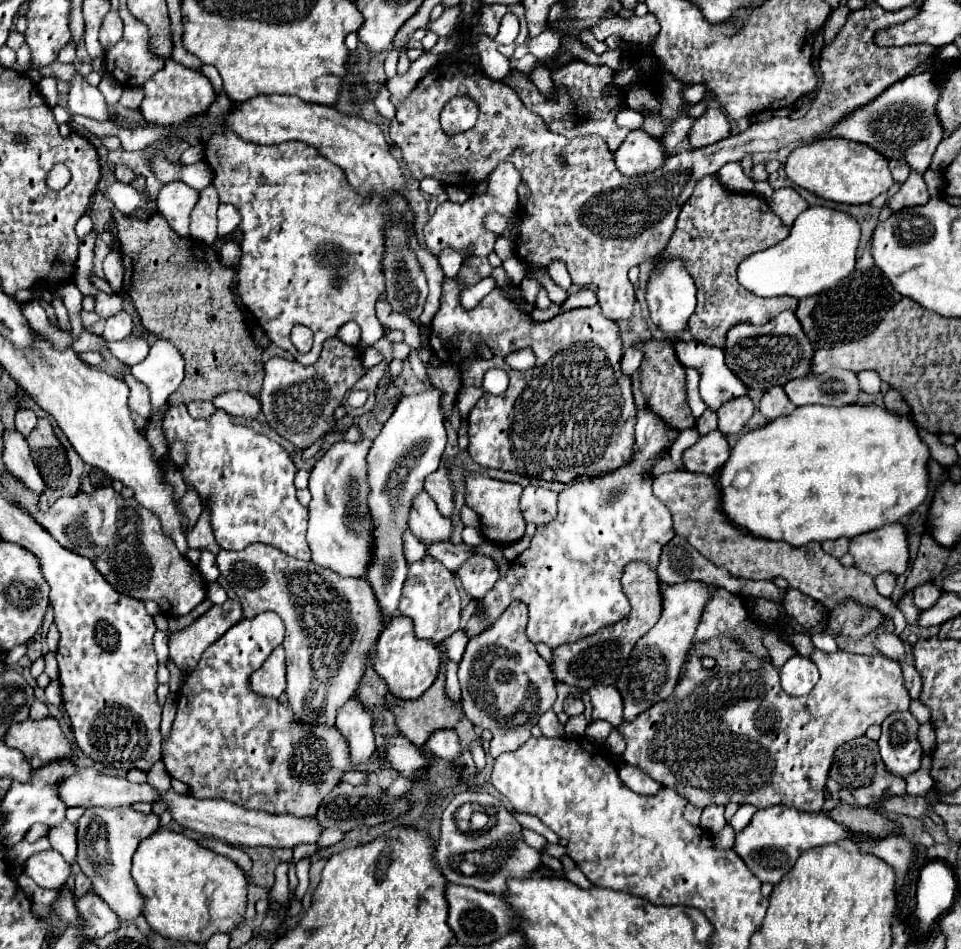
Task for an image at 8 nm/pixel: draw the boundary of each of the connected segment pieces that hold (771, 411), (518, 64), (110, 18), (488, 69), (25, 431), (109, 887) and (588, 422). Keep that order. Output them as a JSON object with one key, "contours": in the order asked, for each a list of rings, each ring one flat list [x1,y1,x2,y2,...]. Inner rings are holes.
{"contours":[[[780,386,770,388,760,400,760,412,768,420,774,420,774,418,784,416,784,414,792,414,794,408,796,406,790,402,790,398,786,396,784,388,780,388]],[[526,54,526,56,524,56,524,58,520,58,520,60,514,60,514,58,510,58,509,62,510,66,512,66,514,70,522,70,524,74,530,74,532,66,536,64,536,58,534,58,532,54]],[[110,10,100,26,100,44,104,46,104,50,112,48,112,44,116,44,122,36,122,18,118,16,116,10]],[[486,34,478,36,478,52,480,52,480,66,492,80,502,80,508,72,508,58,498,52,498,42]],[[18,408,16,412,16,430,22,434,22,436,28,436,32,432,32,428,36,428,36,414,28,408]],[[88,808,78,822,78,864,80,870,92,880,92,890,102,896,122,922,132,922,144,906,138,888,130,876,132,854,142,838,158,830,156,814,140,814,132,808]],[[444,280,440,310,432,320,430,346,444,364,456,364,464,368,462,384,464,386,482,386,482,376,488,368,506,370,510,384,508,390,494,396,484,392,468,416,468,454,482,468,508,470,528,478,542,478,554,482,570,482,576,476,598,476,620,468,632,460,632,436,636,424,636,406,632,398,630,378,622,374,622,338,618,326,604,318,600,306,576,308,564,314,554,316,548,322,534,324,530,316,520,310,518,302,506,298,500,290,492,290,474,310,464,310,458,302,460,288,456,280],[478,342,490,344,494,358,476,360,474,350],[522,348,532,348,536,364,530,370,514,370,504,358,506,354]]]}

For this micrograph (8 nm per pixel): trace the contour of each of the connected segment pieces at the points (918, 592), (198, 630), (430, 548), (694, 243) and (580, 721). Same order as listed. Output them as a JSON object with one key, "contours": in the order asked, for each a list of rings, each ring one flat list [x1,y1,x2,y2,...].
{"contours":[[[932,582,922,584,914,590,914,604,916,604,918,610,932,608,938,602,938,598,940,598,940,590]],[[226,600,224,604,220,606,212,606,204,616,200,616,194,624,190,624,188,628,184,630,178,630,178,632,168,632,168,624,164,620,160,620,160,614,154,614,154,624,158,628,162,628,166,634,168,634,168,646,170,646,170,658,176,662,178,668,182,668,184,672,190,672,196,662,200,660,204,648,208,648,210,644,214,644,228,628,232,628,232,624,240,622,242,620,242,608,240,608,240,602,238,600]],[[432,542,426,546,426,554,440,560,448,570,456,570,458,564,466,560,466,556,474,554,474,548,468,544,452,544,452,542]],[[704,176,694,186,690,200,682,206,678,216,676,230,664,250,666,258,680,256,686,264,686,270,696,284,696,310,690,316,690,334,694,340,724,348,726,332,740,322,748,324,766,324,784,310,794,310,798,298,778,296,762,298,738,284,736,270,738,264,756,252,762,252,790,234,790,228,768,208,764,198,756,194,738,194,728,192,716,176]],[[584,714,570,718,568,724,566,724,566,736,582,736,584,730,586,730,586,726,588,726,588,722,586,722]]]}

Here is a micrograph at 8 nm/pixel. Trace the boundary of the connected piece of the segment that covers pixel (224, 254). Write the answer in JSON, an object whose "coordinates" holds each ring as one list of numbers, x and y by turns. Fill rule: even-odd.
{"coordinates":[[226,242,220,248,220,262,228,268,236,268,238,262,240,262,240,246,234,244,234,242]]}

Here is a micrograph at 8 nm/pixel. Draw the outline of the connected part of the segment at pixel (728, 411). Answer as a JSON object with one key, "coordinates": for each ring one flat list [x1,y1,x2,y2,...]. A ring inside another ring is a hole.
{"coordinates":[[748,396,732,398,718,408,718,430,722,434,740,434,754,414,754,404]]}

